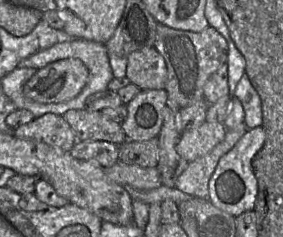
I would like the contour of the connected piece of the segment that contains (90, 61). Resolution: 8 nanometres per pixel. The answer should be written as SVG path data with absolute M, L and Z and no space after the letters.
M72 39L67 42L57 43L50 48L42 50L36 54L33 54L22 61L19 62L17 68L35 68L37 70L45 67L46 65L53 63L55 61L67 58L75 58L80 59L88 68L89 75L88 75L88 82L86 86L83 88L81 93L76 96L75 98L61 103L49 103L49 104L42 104L38 103L43 108L46 108L49 113L54 113L58 115L64 115L65 112L71 109L85 109L86 107L86 100L87 98L96 92L100 92L103 90L108 89L109 82L114 78L112 73L112 69L109 62L108 51L105 44L86 40L86 39Z

